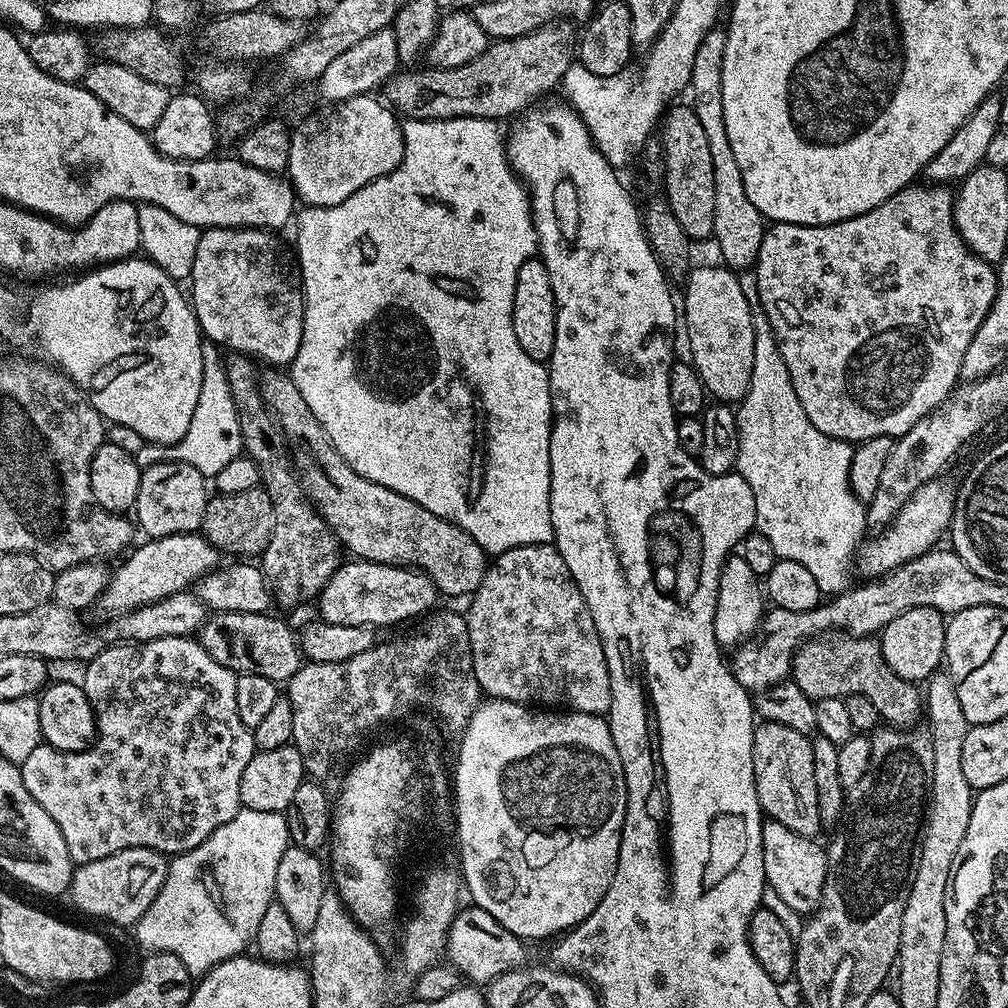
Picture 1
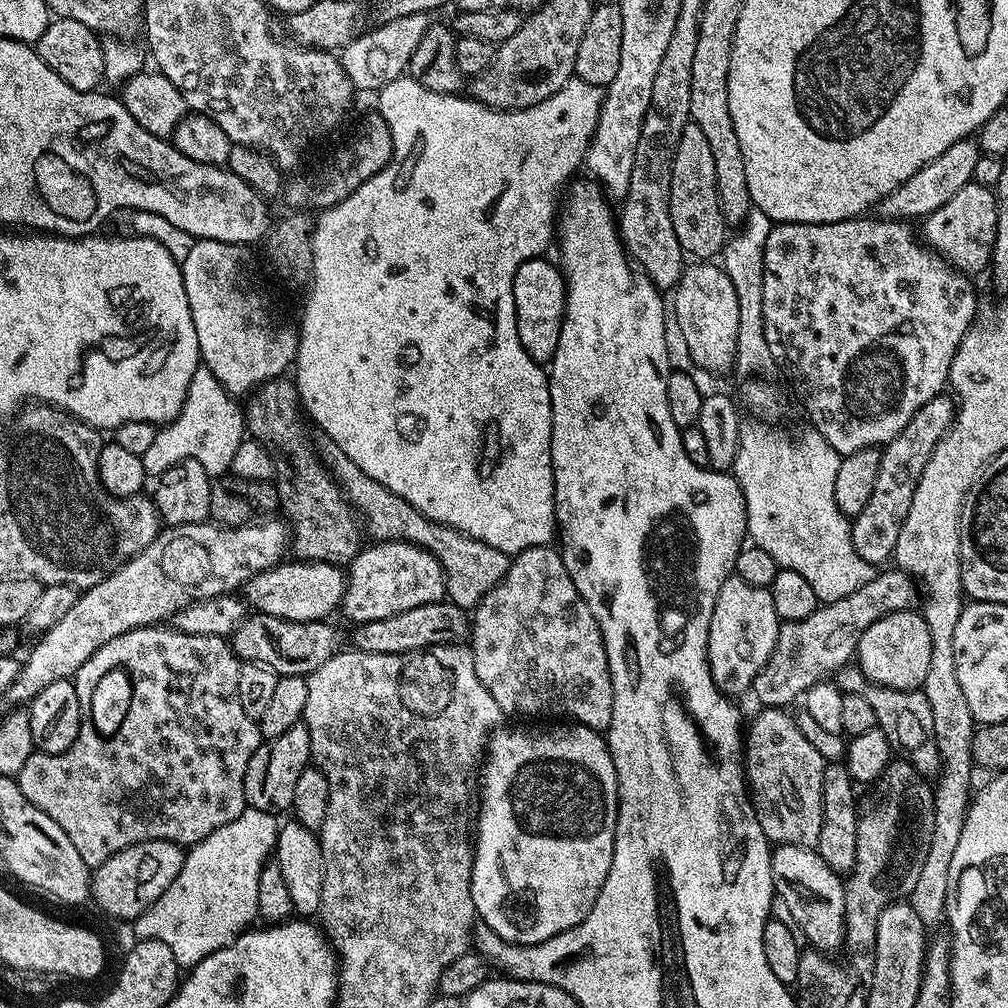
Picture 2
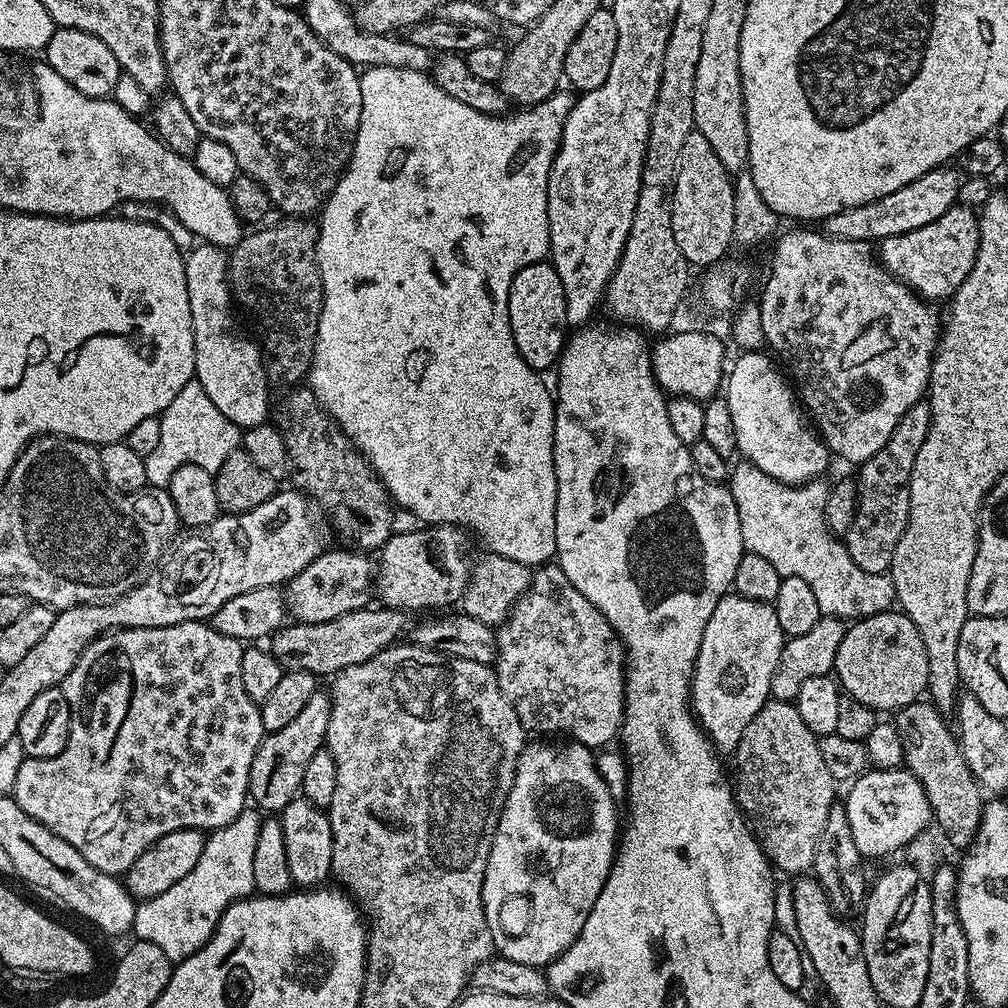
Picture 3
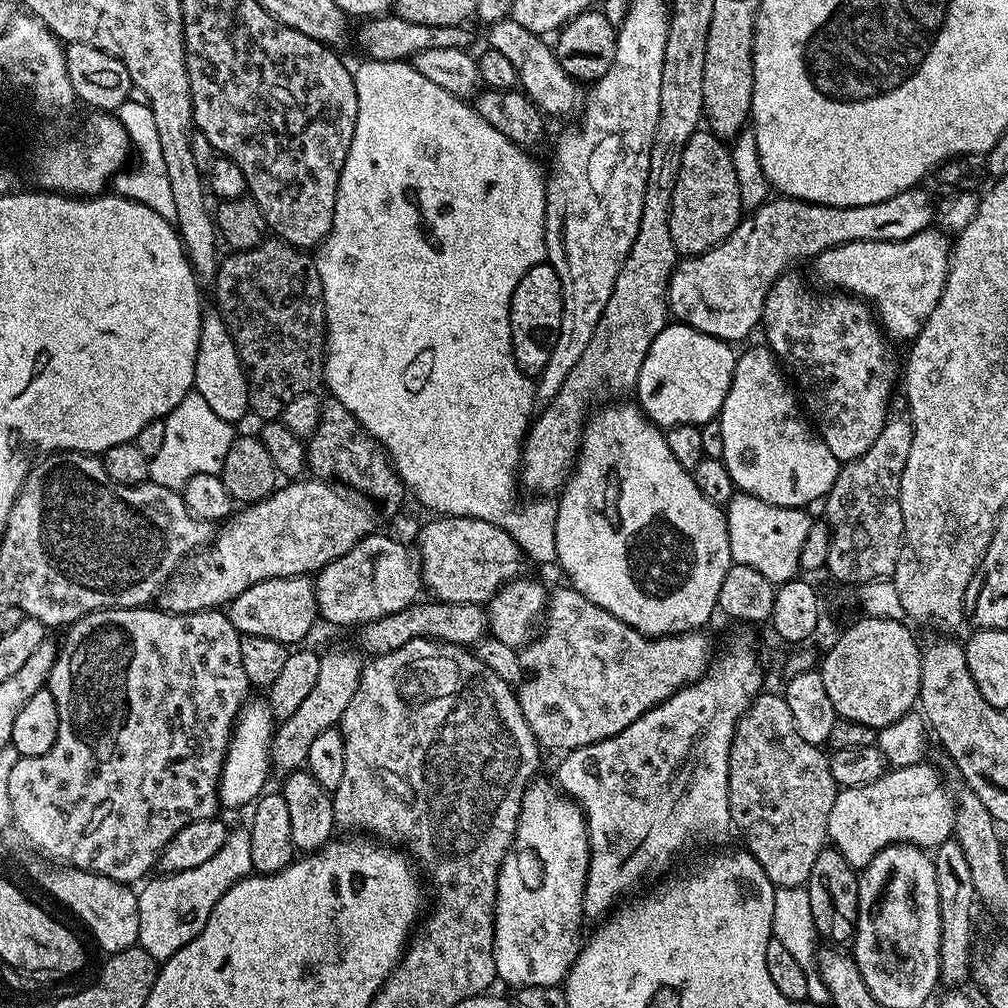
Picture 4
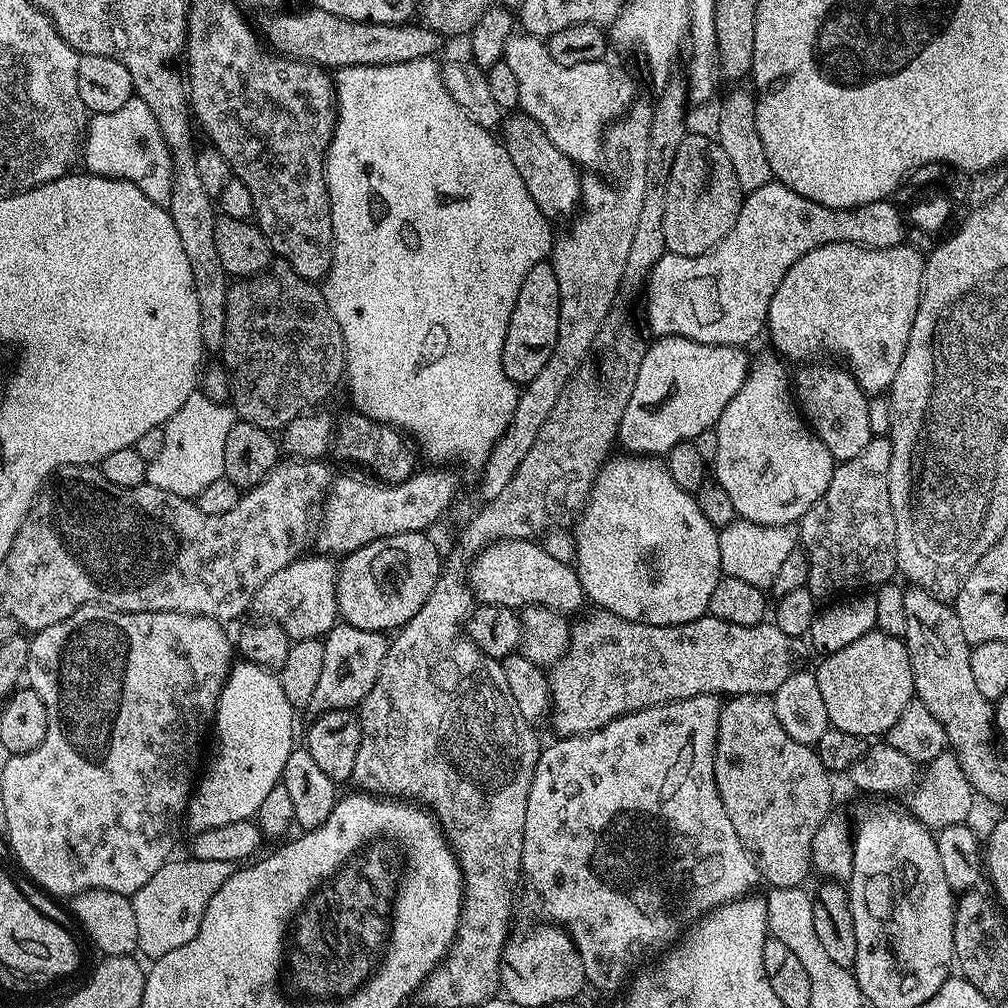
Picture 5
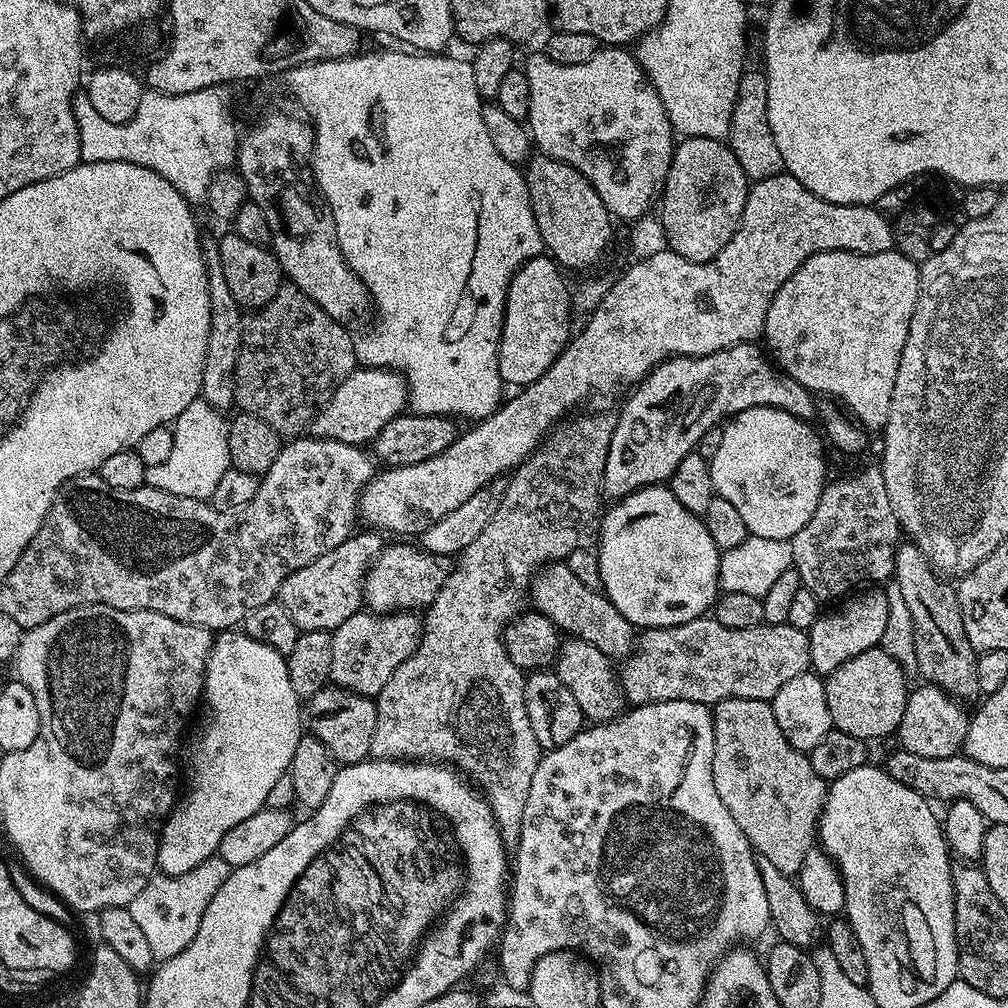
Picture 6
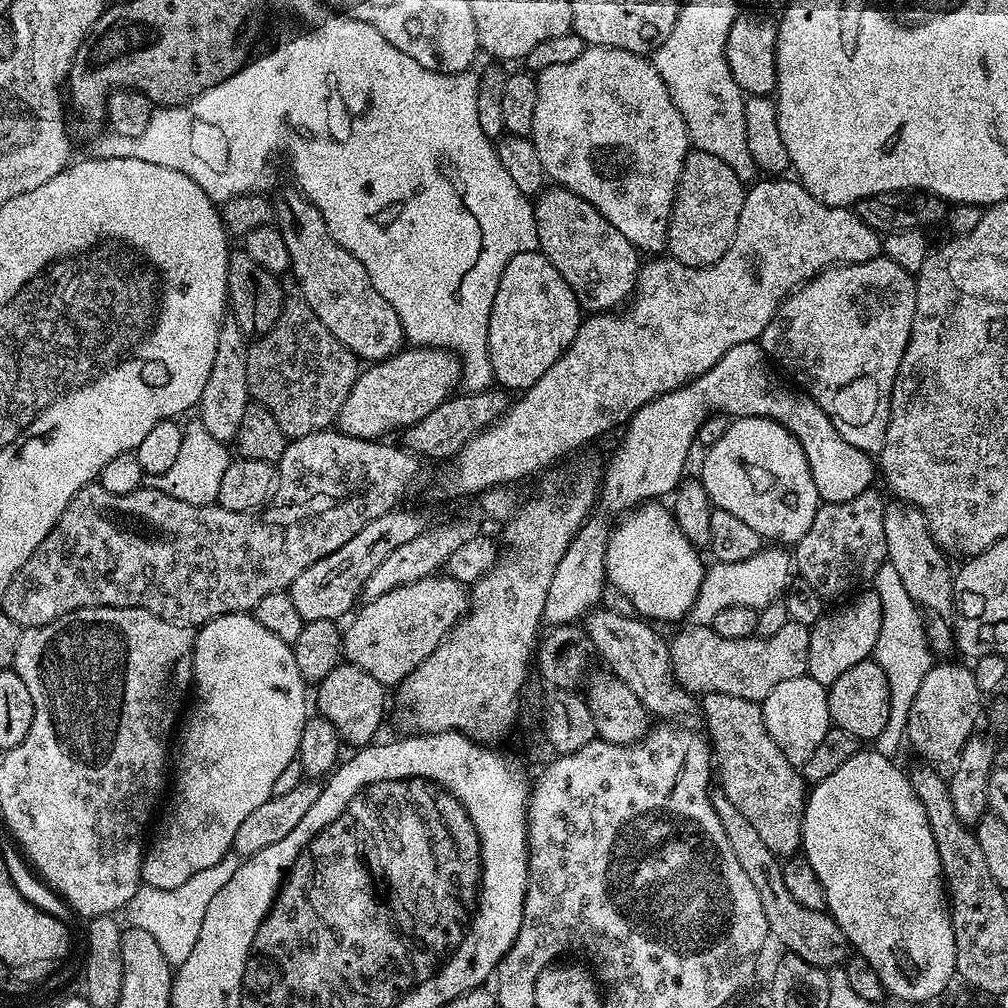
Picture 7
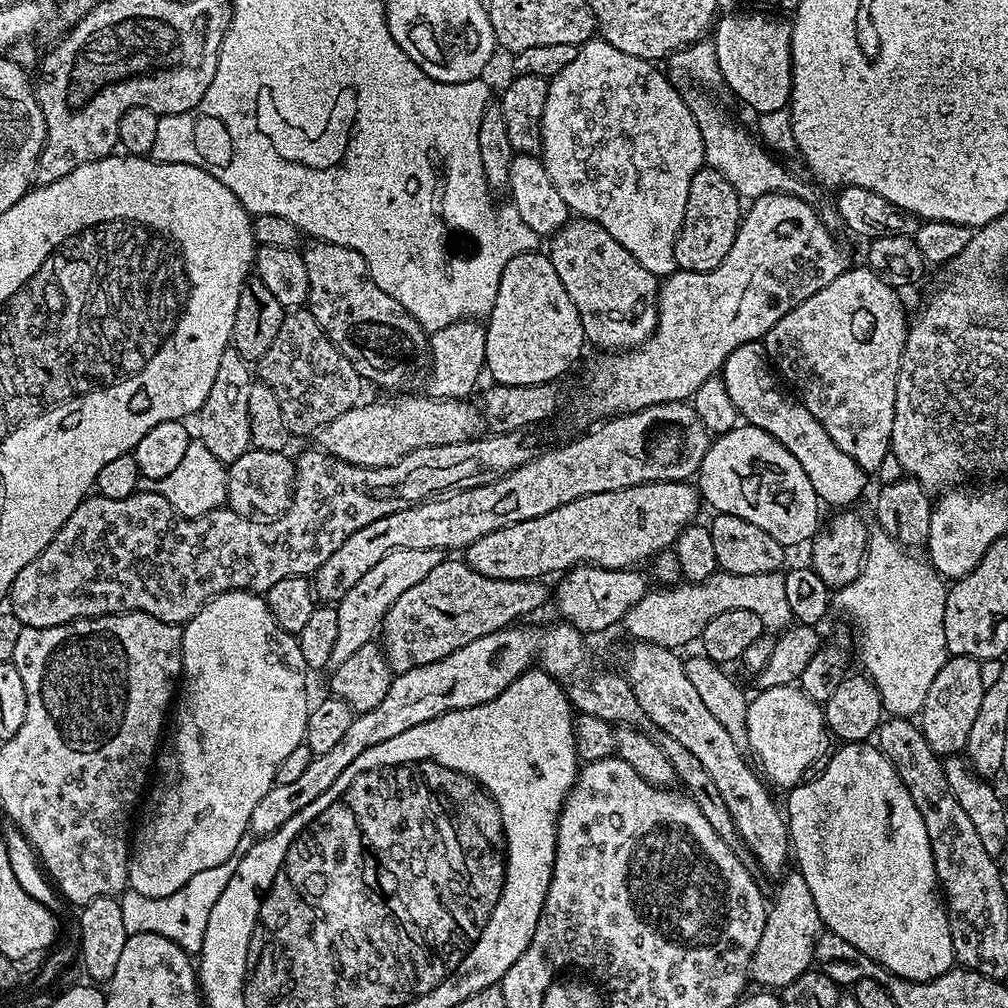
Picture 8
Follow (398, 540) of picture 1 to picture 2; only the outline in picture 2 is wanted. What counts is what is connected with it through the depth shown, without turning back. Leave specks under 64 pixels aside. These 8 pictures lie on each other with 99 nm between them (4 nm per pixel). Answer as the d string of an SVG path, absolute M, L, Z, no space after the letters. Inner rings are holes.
M315 433L314 447L333 480L347 496L348 503L358 513L367 535L368 532L372 535L373 541L401 540L424 548L430 554L434 554L434 558L438 558L444 571L446 596L452 603L465 610L475 609L476 605L482 602L484 595L494 590L498 582L502 582L510 563L509 553L494 550L494 546L486 546L486 542L478 542L478 538L470 538L457 528L426 518L426 514L414 510L414 506L410 506L406 498L398 498L398 494L386 490L382 482L374 482L370 474L362 474L362 470L358 470L358 466L354 466L354 462L350 462L350 458L346 458L342 450L338 450L336 443L326 433Z

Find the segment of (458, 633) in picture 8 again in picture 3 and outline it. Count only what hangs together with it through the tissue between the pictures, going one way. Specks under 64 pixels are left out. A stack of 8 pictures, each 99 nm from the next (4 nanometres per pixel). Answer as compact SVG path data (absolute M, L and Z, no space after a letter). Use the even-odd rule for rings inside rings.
M318 690L288 725L282 726L282 730L265 735L260 749L254 754L248 783L251 803L261 813L278 814L289 802L301 795L302 777L310 757L325 747L326 726L330 726L331 709L331 695L327 691Z

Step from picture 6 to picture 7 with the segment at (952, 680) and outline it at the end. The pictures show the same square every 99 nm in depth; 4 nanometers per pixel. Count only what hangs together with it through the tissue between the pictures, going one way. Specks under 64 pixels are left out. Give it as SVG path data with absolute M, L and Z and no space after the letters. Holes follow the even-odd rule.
M893 499L884 505L884 529L886 530L887 563L898 572L907 594L920 608L924 618L928 644L933 653L953 651L954 620L956 603L954 602L953 565L948 565L949 557L936 545L930 534L930 526L918 510L918 506L907 504L904 500Z

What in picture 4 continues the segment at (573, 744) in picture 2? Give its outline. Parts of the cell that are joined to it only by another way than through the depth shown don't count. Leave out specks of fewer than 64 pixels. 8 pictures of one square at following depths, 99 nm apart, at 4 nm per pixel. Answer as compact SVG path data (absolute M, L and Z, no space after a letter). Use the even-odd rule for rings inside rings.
M537 778L528 785L516 827L516 836L500 867L496 887L496 974L501 981L513 984L513 989L516 990L530 986L554 988L563 985L568 971L574 966L577 954L580 953L580 927L586 923L584 887L588 881L588 864L592 860L588 821L584 819L580 805L557 791L553 781L548 780Z

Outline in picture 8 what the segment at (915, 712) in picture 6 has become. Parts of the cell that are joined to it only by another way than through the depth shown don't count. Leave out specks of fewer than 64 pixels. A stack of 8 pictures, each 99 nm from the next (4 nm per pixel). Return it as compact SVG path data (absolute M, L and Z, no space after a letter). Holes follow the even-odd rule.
M949 655L945 665L935 675L918 715L920 733L924 735L926 742L930 742L937 756L947 758L965 751L969 731L981 709L984 690L980 661L973 656Z

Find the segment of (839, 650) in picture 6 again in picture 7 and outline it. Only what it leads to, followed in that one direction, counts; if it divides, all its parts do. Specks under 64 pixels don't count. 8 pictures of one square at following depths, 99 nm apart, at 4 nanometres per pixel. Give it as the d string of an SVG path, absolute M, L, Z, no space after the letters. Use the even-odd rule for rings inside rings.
M868 590L861 596L855 596L837 603L840 604L837 608L829 607L824 615L818 618L818 622L810 625L808 630L810 658L806 675L826 686L838 682L838 678L842 678L842 674L846 674L850 666L858 666L858 662L869 659L878 642L883 616L879 594L874 590Z

